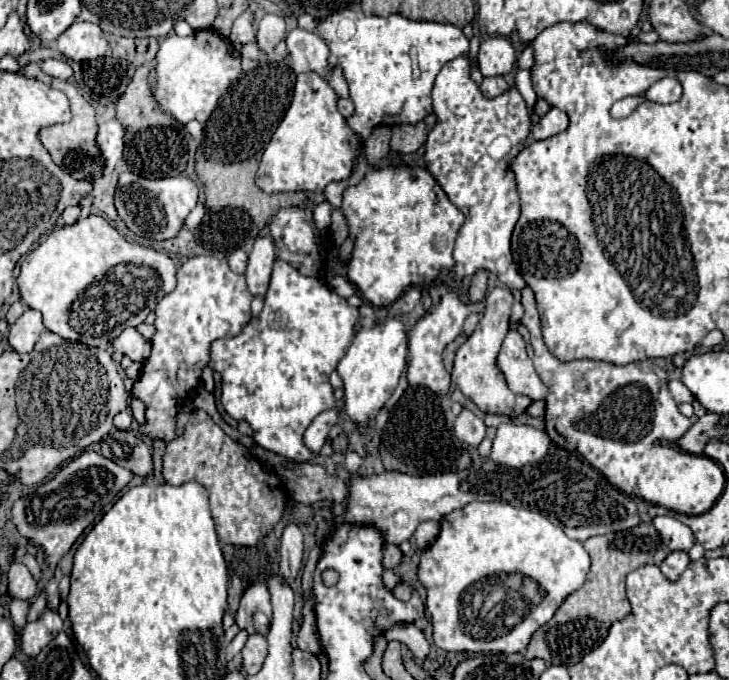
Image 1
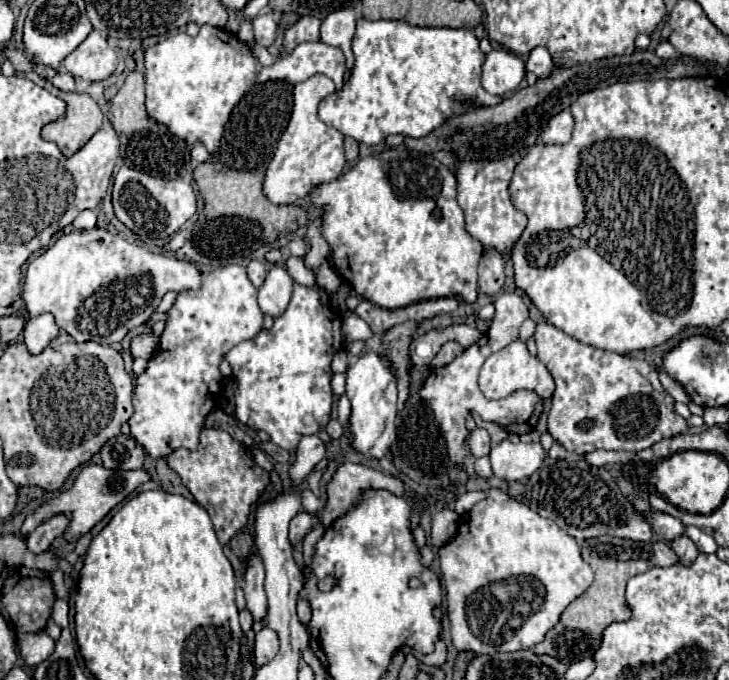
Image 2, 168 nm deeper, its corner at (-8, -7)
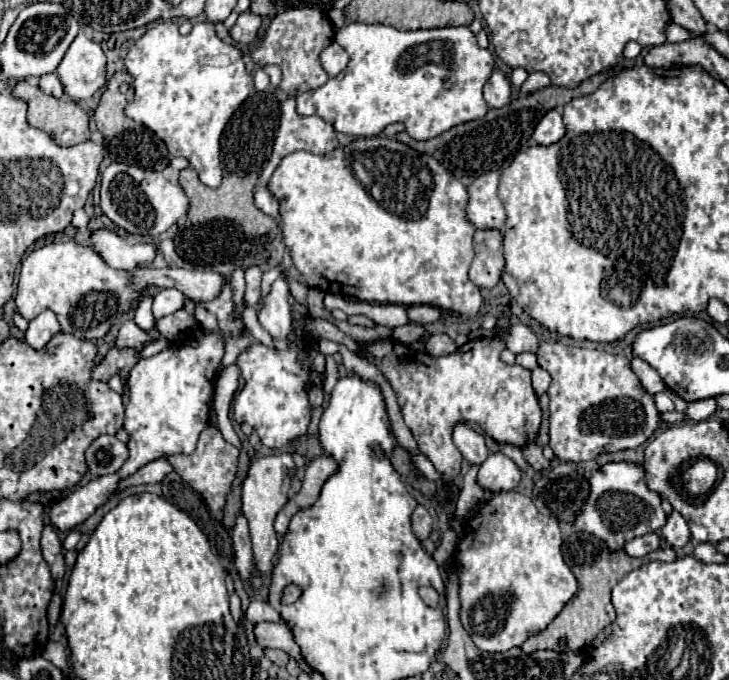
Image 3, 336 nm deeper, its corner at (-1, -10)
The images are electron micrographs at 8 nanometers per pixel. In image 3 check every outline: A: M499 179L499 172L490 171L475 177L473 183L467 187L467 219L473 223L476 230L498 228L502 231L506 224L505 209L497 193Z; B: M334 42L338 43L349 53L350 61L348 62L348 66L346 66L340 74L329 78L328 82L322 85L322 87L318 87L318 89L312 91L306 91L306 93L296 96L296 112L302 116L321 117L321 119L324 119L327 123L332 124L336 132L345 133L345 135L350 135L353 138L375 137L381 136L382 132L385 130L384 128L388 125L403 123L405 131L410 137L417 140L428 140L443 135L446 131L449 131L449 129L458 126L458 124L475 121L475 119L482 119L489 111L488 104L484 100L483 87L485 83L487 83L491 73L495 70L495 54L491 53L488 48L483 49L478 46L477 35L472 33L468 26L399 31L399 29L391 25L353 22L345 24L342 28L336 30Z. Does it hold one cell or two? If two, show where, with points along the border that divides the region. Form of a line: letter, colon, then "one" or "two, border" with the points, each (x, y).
A: one
B: one

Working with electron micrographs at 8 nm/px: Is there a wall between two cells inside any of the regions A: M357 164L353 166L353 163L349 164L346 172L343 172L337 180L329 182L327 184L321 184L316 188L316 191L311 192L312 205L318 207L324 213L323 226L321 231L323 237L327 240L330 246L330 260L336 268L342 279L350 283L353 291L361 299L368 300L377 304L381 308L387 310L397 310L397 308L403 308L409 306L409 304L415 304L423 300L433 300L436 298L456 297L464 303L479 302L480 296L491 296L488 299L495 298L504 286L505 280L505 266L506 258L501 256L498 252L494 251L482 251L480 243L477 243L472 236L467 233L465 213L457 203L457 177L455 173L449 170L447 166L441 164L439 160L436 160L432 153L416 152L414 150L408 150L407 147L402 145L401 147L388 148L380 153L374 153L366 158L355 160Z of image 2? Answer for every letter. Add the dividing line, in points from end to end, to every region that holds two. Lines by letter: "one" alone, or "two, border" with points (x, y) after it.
A: two, border (482, 251), (477, 264), (477, 292), (479, 296)

